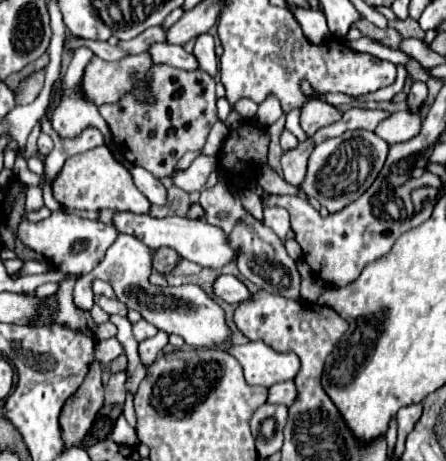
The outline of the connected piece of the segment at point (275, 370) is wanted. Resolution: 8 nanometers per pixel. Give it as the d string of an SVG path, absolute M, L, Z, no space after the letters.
M261 340L233 346L229 352L241 362L245 380L253 386L271 388L273 384L293 380L301 366L295 352L275 352Z

